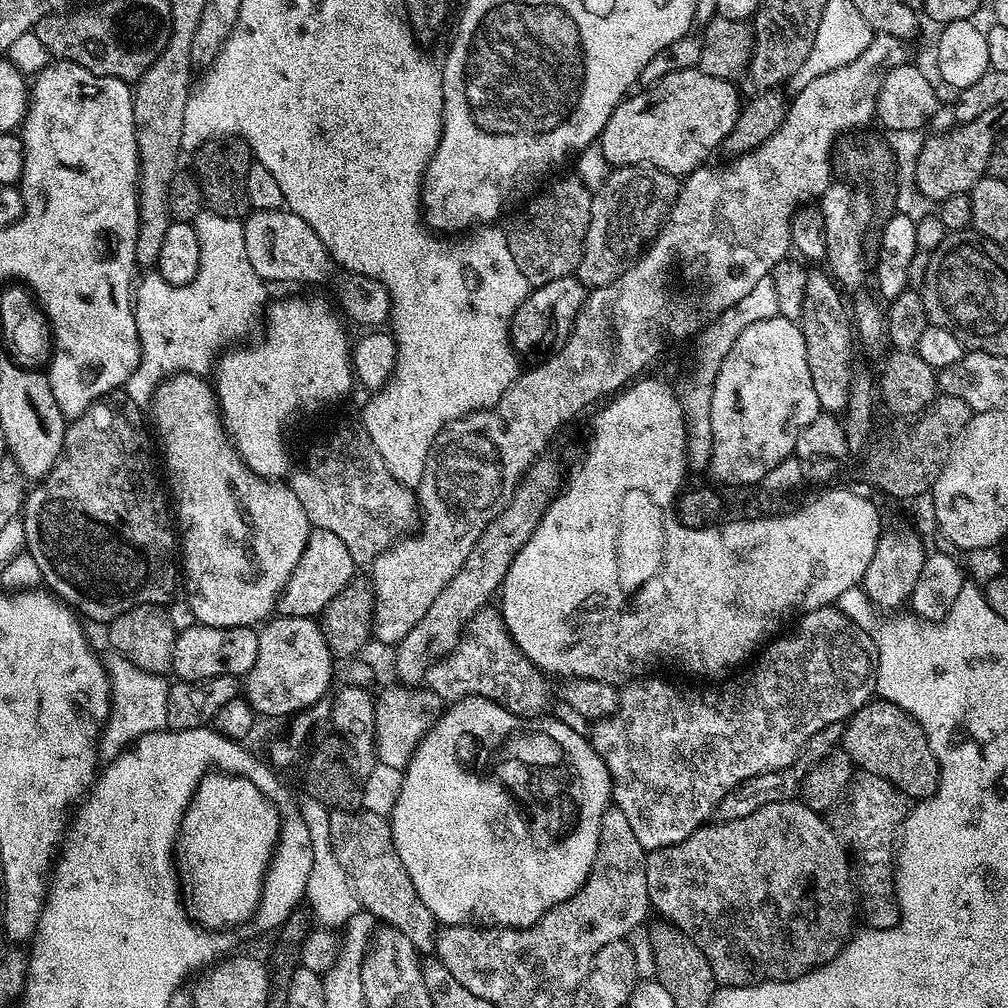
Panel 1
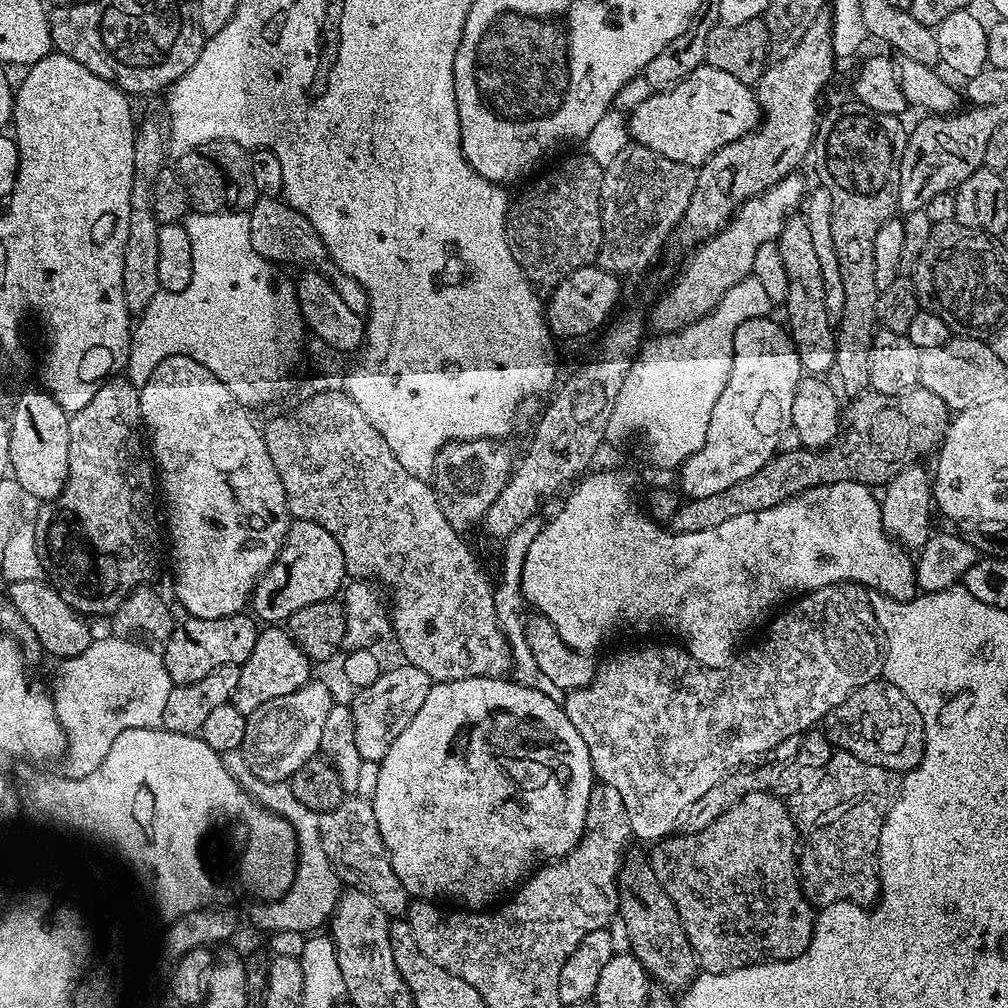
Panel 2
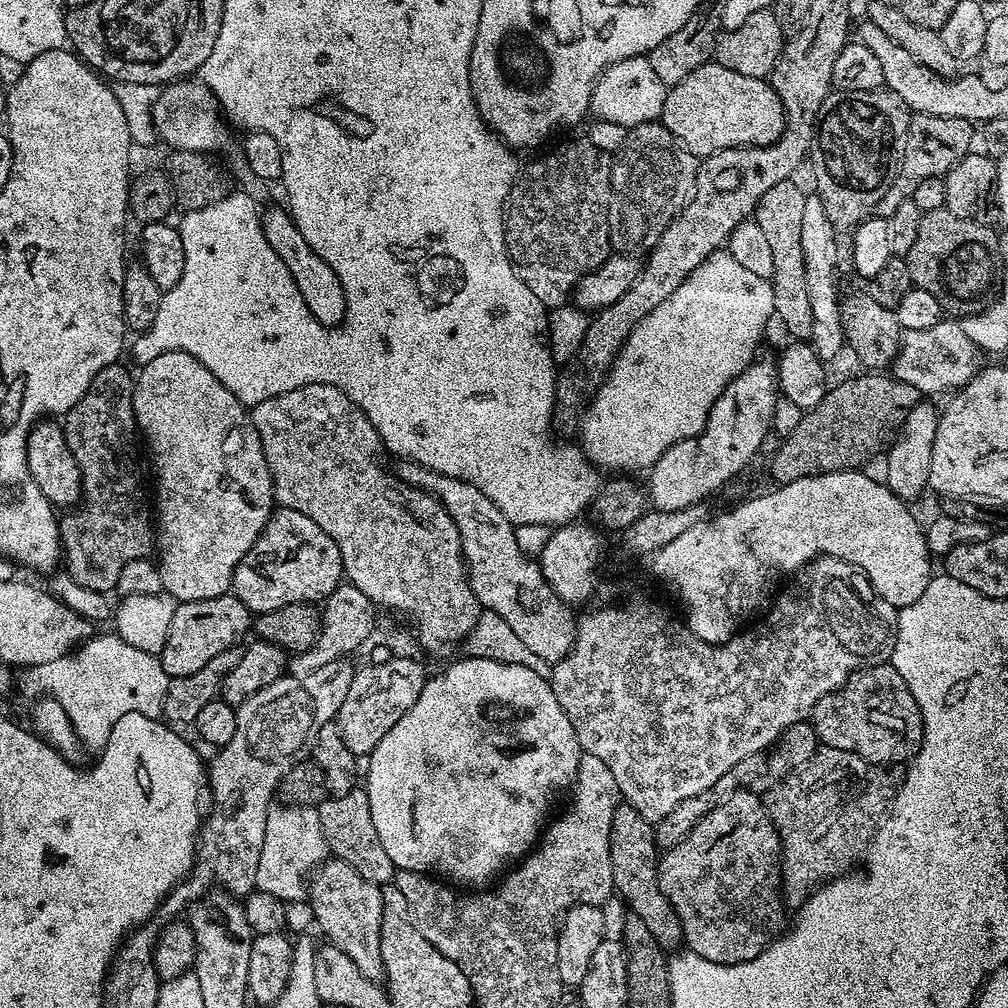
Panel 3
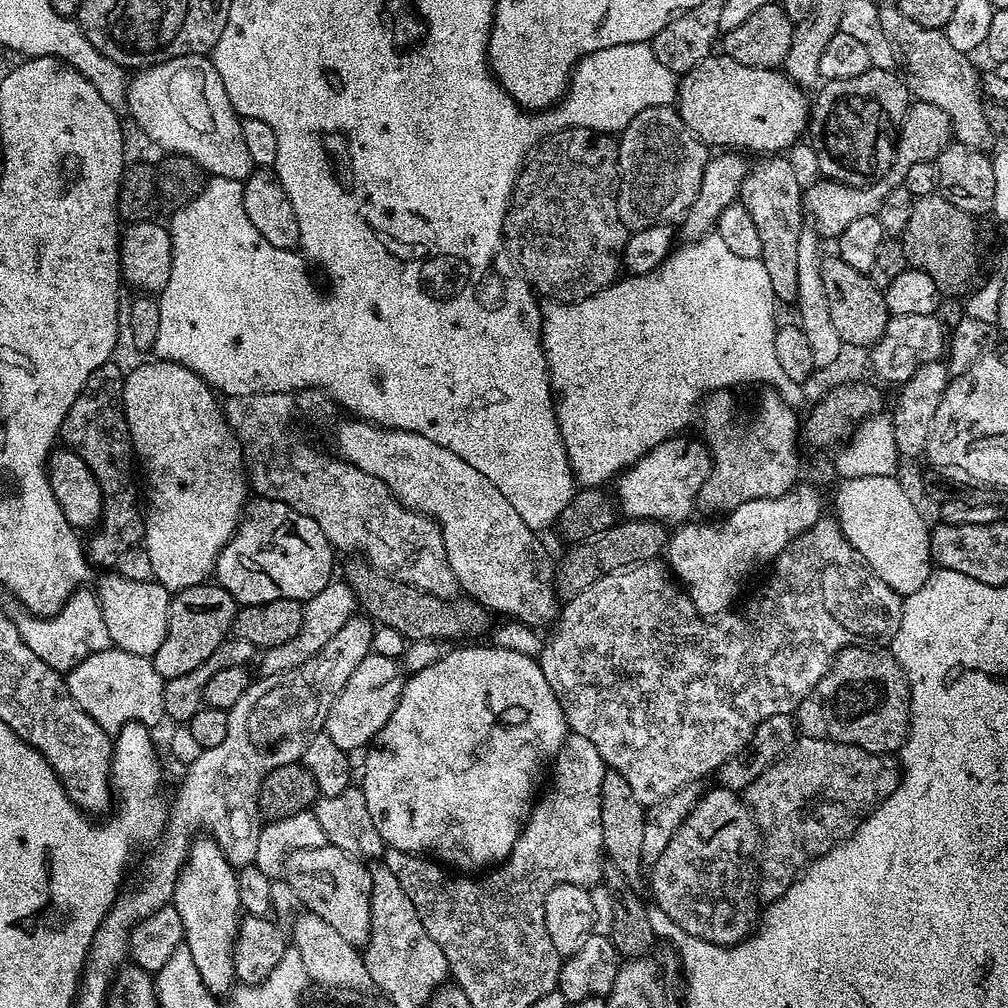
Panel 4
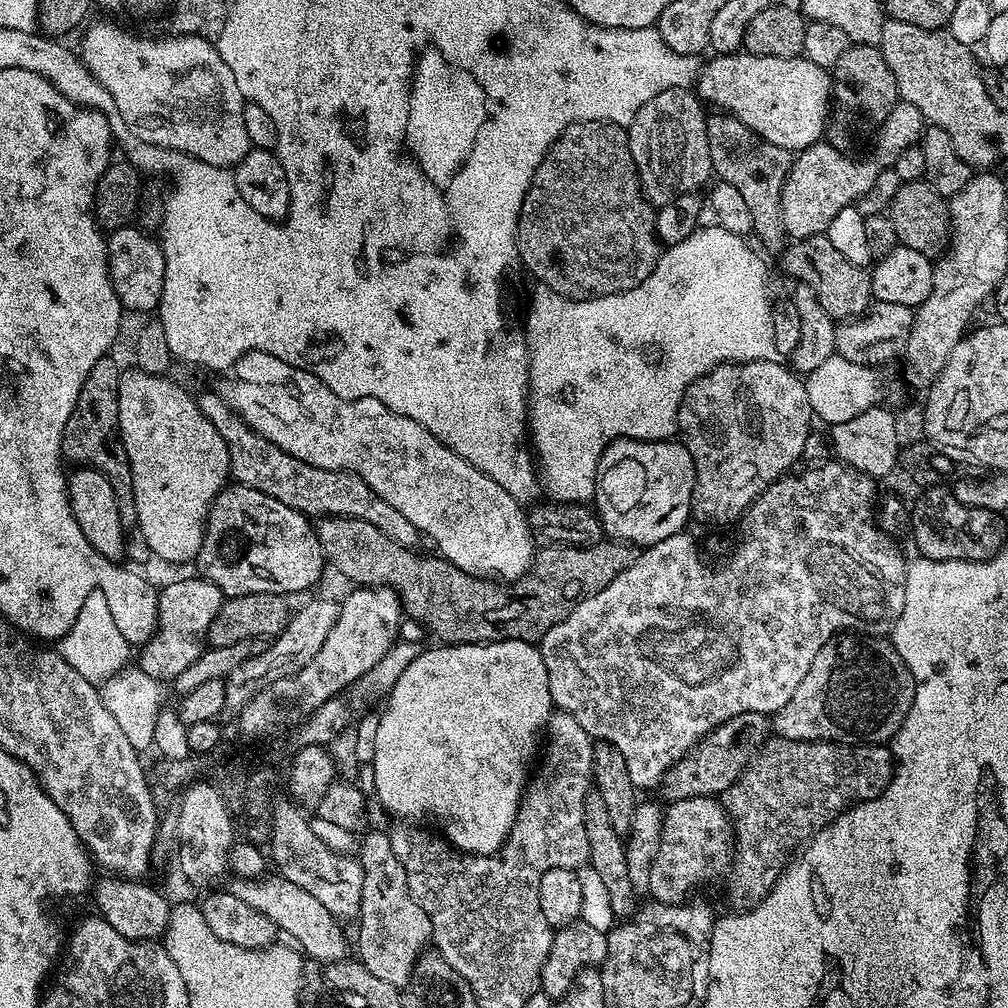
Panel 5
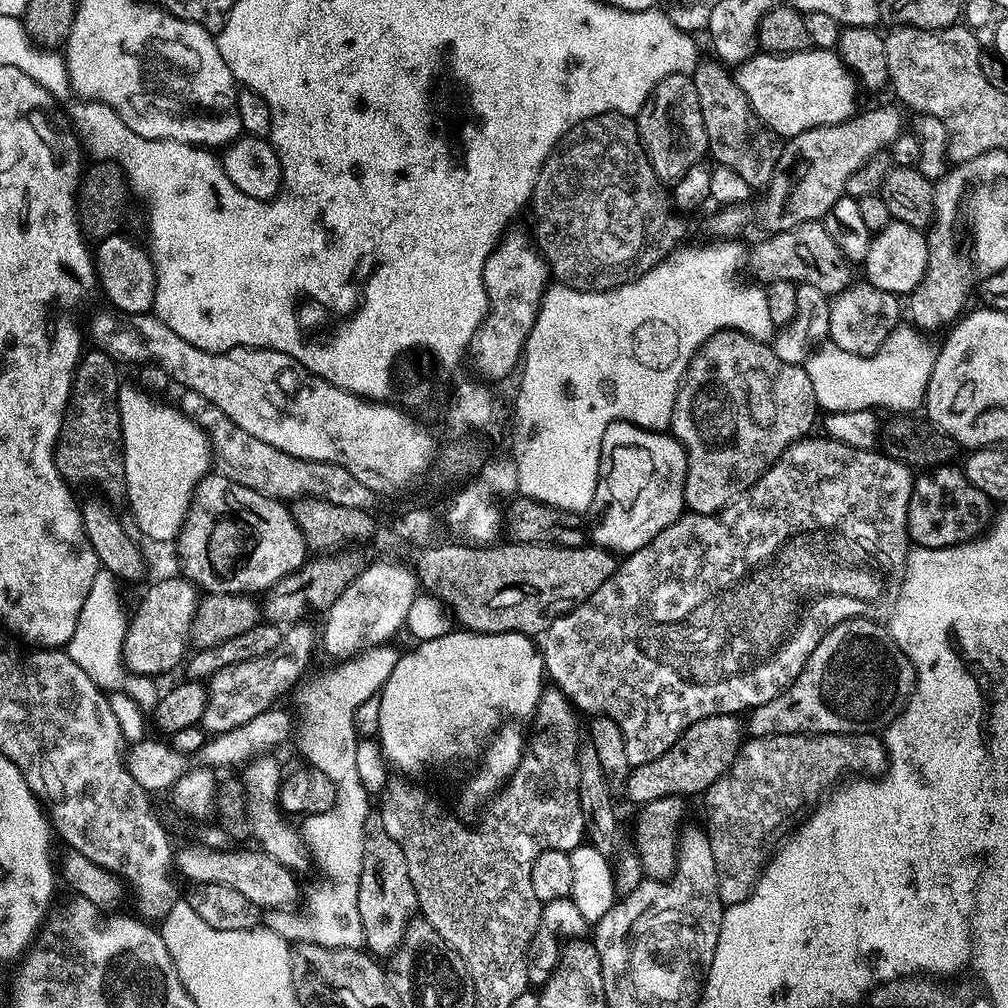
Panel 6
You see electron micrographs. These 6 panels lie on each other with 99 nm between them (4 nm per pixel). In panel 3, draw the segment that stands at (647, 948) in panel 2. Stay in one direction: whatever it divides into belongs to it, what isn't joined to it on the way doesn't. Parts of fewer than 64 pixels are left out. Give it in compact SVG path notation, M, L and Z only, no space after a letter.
M617 803L610 822L610 866L612 867L612 886L623 907L646 924L646 930L661 946L680 944L680 923L668 900L656 881L658 850L654 845L654 832L649 821L642 818L631 804Z

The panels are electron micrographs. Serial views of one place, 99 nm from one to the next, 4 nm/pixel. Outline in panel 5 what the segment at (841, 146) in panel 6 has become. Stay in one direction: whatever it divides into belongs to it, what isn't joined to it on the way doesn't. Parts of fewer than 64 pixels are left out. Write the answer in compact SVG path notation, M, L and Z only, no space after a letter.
M897 99L892 112L884 119L872 153L864 161L851 160L847 151L838 149L827 142L817 142L795 153L786 182L782 186L782 226L793 241L805 240L811 236L823 236L828 231L830 222L838 218L844 208L851 208L876 183L883 170L902 154L902 150L919 145L924 134L926 121L918 106Z

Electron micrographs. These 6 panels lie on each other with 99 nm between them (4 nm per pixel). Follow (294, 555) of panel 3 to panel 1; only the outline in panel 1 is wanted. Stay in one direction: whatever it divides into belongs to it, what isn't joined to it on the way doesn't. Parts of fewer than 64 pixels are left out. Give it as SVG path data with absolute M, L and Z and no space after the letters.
M317 528L309 531L308 541L302 550L302 556L294 566L287 584L276 597L275 611L281 616L307 616L316 618L334 597L353 582L358 566L350 558L350 550L330 530Z

